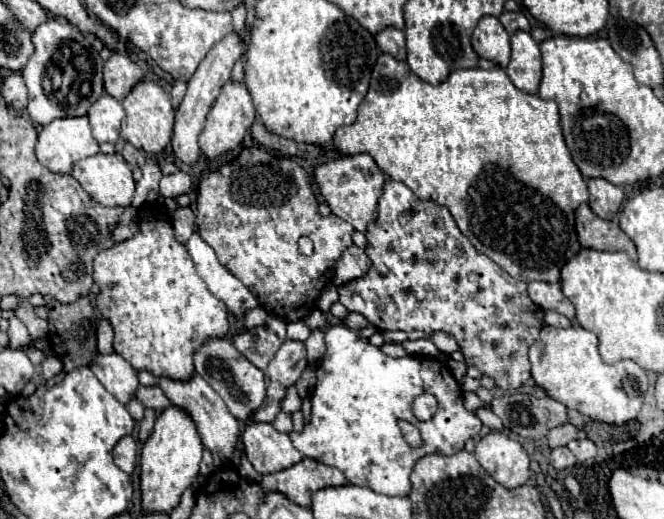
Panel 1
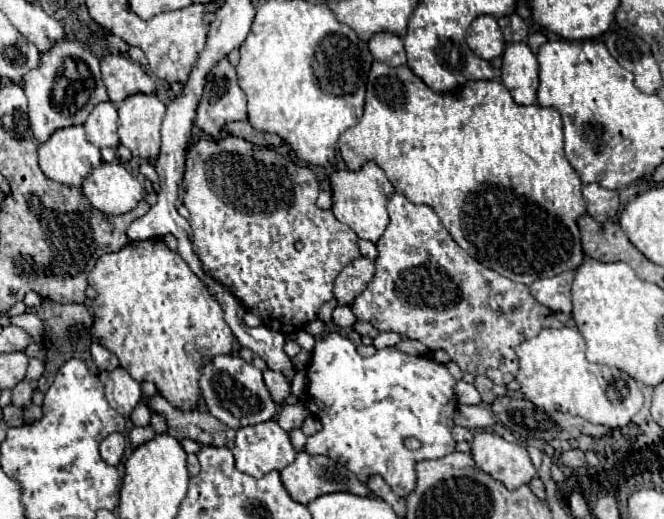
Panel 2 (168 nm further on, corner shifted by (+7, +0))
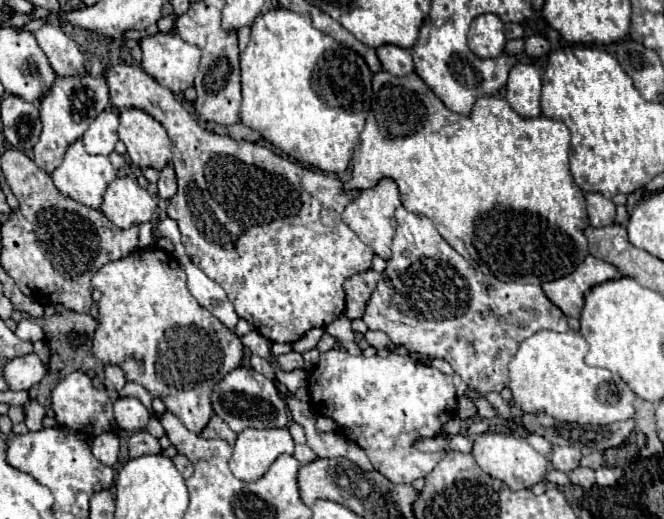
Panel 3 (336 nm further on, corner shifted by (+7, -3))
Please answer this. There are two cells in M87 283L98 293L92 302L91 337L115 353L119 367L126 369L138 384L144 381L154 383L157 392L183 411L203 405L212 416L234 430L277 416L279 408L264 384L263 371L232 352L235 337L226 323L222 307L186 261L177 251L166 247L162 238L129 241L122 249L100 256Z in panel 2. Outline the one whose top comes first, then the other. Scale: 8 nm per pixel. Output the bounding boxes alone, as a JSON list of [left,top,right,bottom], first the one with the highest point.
[[87,238,235,411],[198,352,279,430]]

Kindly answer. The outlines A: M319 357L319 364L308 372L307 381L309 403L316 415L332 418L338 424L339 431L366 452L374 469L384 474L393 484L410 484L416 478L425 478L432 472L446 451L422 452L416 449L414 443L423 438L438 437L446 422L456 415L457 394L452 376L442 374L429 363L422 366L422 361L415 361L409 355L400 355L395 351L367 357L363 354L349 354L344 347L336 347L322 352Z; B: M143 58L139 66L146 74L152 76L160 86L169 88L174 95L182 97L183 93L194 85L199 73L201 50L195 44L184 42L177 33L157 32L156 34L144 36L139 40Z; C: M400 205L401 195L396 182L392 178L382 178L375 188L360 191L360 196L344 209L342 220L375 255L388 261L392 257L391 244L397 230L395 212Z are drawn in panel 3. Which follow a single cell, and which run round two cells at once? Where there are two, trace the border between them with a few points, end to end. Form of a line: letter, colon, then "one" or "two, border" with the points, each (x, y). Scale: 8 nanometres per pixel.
A: one
B: one
C: one

